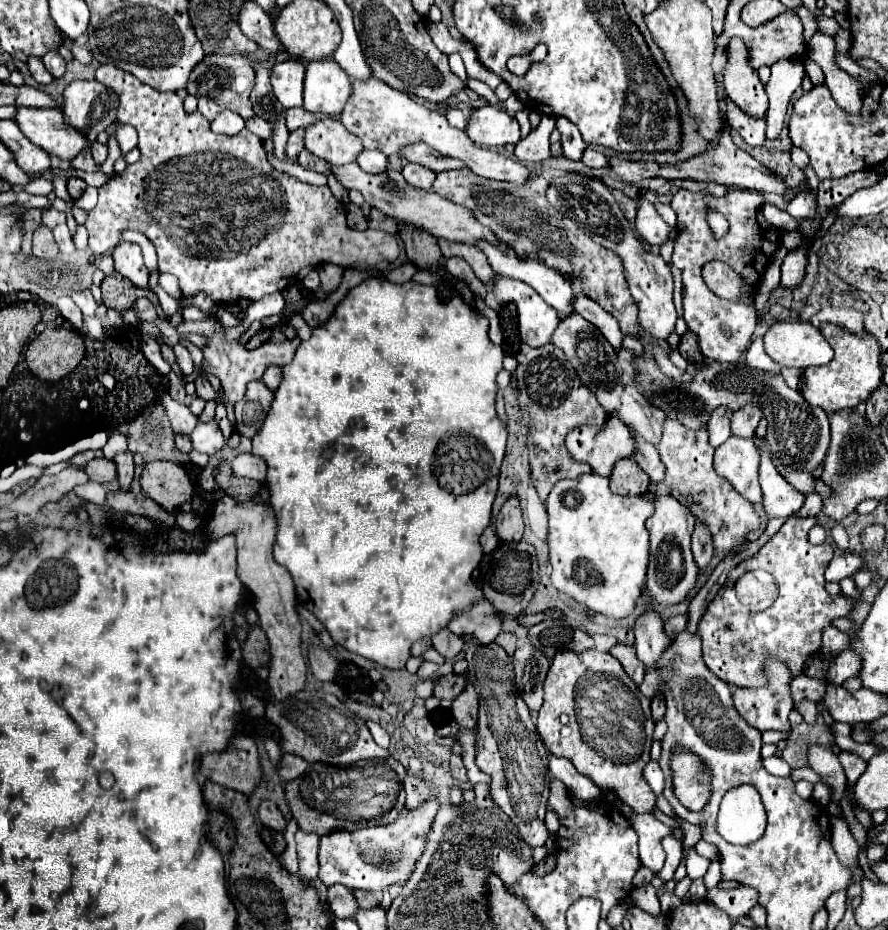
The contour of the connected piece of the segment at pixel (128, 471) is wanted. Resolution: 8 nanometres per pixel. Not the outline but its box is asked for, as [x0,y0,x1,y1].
[115,451,133,491]

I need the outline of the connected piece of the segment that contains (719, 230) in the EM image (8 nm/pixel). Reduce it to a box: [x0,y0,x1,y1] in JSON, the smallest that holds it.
[707,209,729,239]

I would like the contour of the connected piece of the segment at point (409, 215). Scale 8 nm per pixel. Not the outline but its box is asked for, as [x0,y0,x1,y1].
[333,163,525,259]

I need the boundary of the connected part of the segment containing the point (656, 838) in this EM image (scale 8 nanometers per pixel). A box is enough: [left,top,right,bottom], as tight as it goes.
[627,813,671,873]

